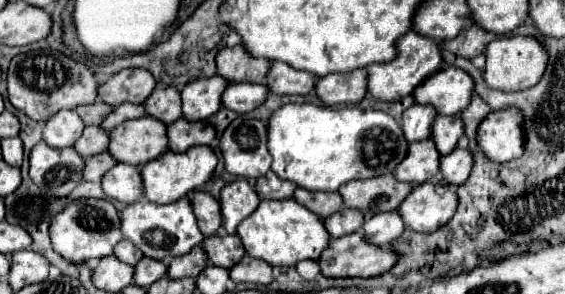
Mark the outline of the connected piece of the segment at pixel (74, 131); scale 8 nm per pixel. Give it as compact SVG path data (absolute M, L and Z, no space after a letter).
M64 109L46 121L46 125L42 129L42 139L44 139L44 143L48 143L50 147L56 147L56 149L72 147L82 131L84 131L82 119L74 111Z

